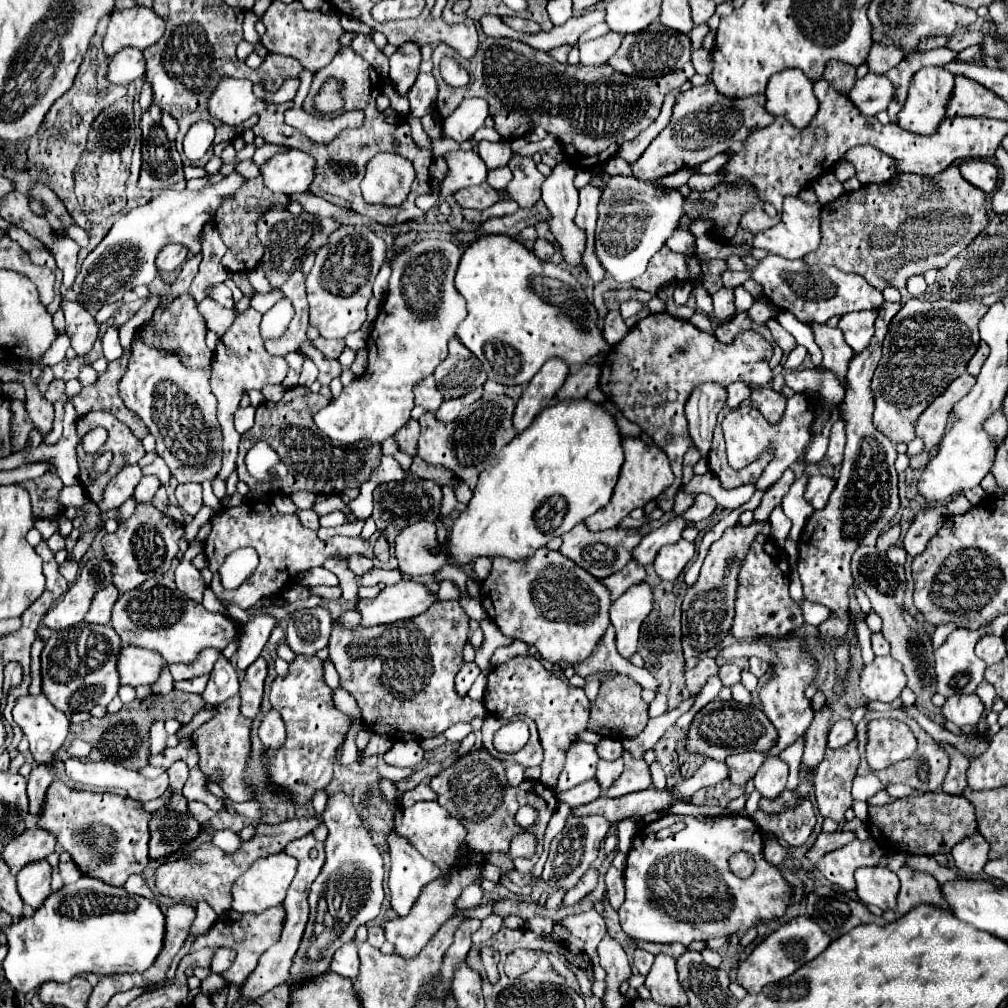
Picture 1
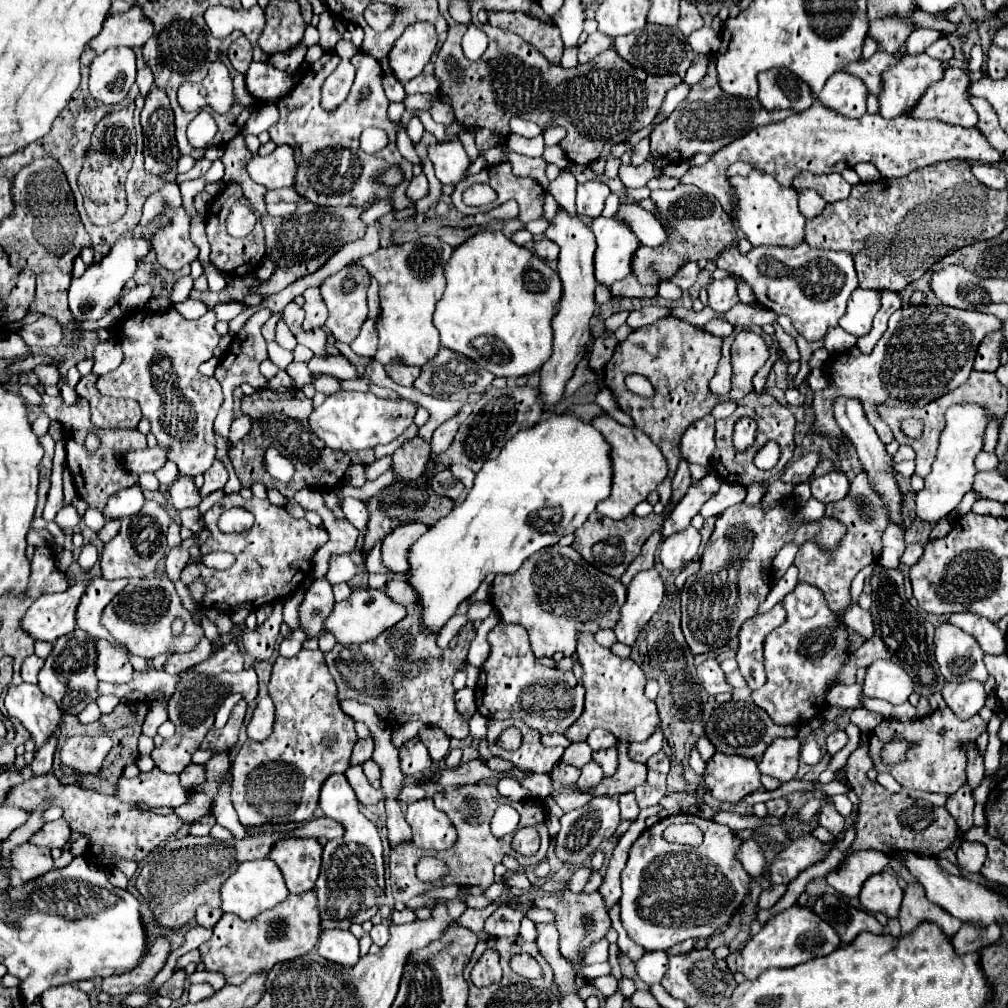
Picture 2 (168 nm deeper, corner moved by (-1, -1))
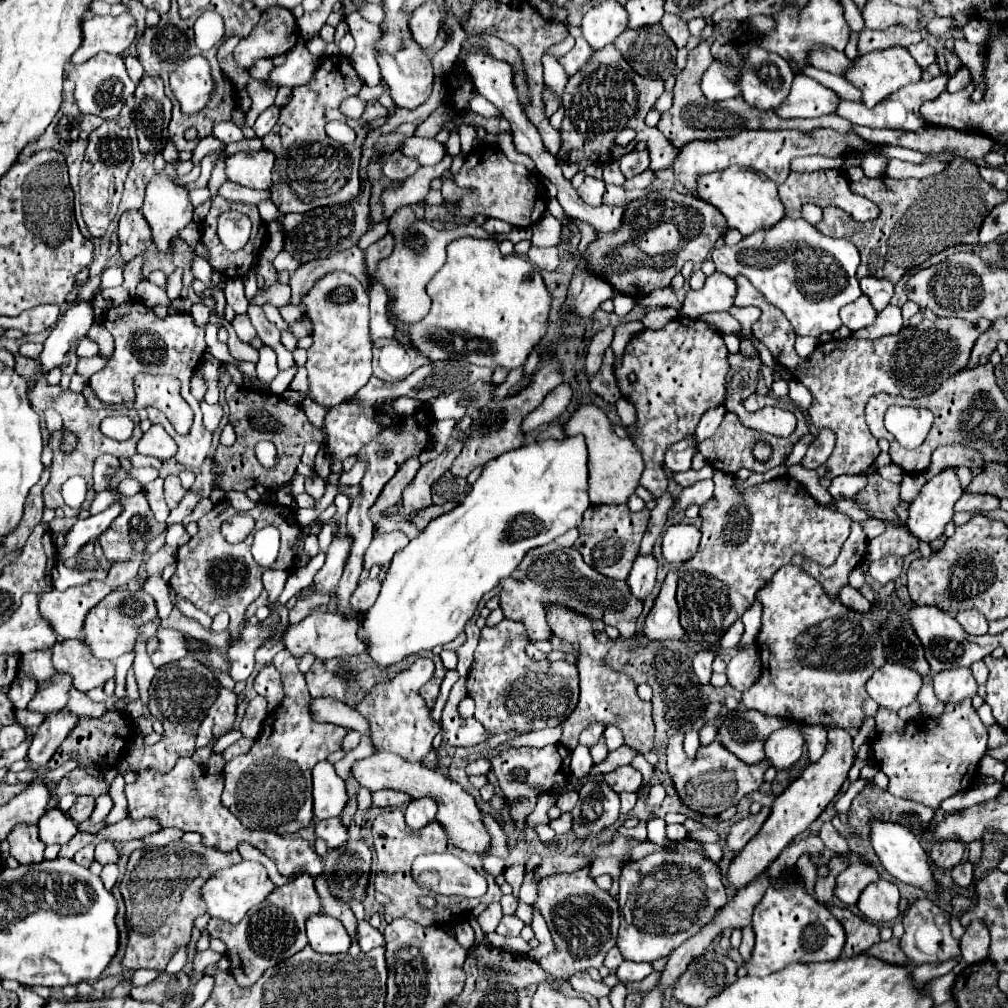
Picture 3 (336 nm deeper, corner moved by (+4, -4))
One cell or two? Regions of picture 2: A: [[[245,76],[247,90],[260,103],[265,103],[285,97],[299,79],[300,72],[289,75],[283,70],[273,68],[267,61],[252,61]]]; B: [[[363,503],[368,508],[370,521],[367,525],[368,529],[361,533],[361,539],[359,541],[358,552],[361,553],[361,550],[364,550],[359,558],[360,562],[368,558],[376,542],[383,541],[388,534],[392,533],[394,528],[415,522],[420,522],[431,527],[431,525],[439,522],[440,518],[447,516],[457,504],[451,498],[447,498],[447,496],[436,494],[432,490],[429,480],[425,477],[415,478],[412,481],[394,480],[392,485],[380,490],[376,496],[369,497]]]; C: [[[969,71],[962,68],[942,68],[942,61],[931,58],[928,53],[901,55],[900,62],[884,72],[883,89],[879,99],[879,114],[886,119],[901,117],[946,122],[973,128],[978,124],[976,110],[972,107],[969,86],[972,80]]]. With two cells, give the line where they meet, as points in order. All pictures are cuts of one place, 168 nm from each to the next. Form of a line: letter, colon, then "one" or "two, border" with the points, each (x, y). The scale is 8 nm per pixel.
A: one
B: one
C: two, border (945, 70), (940, 79), (935, 81), (920, 96), (908, 113), (909, 116)

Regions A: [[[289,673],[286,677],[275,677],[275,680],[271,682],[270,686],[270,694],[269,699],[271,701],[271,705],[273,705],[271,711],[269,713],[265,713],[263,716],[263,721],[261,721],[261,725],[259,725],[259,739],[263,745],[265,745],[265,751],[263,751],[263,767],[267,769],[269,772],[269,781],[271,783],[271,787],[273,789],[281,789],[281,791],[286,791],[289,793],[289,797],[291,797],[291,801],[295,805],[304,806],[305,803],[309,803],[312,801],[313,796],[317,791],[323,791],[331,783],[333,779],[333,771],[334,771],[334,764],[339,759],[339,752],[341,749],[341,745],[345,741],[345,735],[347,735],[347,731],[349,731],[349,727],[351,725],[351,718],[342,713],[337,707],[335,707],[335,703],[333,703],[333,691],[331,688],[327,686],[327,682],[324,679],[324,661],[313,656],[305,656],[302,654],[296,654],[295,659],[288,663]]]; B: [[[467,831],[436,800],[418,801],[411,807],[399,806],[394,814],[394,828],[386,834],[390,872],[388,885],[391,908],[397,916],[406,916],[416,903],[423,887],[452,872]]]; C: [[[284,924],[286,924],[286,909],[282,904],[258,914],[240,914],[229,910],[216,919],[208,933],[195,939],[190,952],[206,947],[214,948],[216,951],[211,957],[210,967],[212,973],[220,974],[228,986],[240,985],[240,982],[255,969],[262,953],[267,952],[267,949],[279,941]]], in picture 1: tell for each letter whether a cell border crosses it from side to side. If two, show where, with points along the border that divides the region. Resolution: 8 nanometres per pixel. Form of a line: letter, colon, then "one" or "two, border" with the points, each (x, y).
A: two, border (273, 708), (283, 719), (285, 737), (279, 745), (275, 747), (267, 746), (265, 748)
B: two, border (394, 828), (424, 858), (432, 860), (443, 874)
C: two, border (216, 950), (219, 947), (225, 947), (230, 948), (234, 952), (230, 965), (219, 973)

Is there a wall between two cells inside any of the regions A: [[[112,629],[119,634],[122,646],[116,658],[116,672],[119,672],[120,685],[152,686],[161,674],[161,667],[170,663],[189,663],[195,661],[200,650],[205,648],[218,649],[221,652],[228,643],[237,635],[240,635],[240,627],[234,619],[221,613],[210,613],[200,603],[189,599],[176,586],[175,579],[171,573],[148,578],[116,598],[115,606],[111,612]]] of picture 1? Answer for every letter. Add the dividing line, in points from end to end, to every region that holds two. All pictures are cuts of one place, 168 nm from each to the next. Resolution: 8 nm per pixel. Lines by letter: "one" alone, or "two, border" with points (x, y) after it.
A: two, border (122, 646), (133, 645), (149, 648), (156, 652), (166, 663)

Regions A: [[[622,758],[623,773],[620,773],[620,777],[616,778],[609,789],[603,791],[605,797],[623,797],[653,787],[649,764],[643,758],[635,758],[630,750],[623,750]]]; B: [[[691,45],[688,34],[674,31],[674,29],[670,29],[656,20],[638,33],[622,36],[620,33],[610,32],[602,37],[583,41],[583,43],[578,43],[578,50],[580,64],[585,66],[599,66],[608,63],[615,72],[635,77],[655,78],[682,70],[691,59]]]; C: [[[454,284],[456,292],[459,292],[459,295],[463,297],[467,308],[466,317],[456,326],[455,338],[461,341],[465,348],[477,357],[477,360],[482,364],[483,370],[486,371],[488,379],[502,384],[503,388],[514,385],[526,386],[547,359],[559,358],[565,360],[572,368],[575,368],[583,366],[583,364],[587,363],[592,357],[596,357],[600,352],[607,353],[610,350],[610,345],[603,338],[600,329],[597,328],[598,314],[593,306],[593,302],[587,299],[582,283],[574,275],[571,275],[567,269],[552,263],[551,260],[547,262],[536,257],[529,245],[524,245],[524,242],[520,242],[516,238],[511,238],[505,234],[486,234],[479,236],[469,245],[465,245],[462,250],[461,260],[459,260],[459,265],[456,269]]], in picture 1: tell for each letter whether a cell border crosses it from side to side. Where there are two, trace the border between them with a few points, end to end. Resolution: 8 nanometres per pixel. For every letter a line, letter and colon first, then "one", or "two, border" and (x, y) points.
A: one
B: two, border (623, 36), (616, 49), (608, 62)
C: one

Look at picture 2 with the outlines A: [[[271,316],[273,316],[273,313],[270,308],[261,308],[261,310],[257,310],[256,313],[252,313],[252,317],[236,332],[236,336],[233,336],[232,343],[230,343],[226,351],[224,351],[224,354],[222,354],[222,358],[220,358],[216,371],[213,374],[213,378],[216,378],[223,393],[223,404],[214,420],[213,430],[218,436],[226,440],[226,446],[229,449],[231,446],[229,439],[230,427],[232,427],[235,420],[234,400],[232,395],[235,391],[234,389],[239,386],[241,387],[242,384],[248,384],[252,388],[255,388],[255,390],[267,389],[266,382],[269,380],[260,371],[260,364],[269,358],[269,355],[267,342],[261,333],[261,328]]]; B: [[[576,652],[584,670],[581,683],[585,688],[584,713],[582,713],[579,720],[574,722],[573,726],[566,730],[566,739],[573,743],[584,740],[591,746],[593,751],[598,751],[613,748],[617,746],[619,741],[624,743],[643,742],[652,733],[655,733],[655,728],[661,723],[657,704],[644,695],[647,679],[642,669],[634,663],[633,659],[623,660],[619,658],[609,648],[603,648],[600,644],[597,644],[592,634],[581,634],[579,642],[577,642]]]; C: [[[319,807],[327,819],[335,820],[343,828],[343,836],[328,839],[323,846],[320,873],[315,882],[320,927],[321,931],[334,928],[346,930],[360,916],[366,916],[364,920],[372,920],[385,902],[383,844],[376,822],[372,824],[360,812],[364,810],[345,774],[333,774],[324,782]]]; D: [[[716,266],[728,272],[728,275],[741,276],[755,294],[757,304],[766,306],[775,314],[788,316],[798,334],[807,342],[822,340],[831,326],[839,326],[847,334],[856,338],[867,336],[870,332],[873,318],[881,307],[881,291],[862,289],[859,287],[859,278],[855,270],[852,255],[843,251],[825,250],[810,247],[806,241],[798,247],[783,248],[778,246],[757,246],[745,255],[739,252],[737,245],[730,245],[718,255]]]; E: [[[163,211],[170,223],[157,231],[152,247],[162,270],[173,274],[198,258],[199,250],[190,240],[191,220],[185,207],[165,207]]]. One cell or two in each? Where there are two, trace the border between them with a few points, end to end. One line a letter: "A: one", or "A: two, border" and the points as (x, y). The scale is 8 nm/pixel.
A: one
B: two, border (586, 740), (587, 736), (596, 727), (601, 727), (607, 729), (618, 741)
C: one
D: two, border (859, 287), (847, 300), (845, 312), (838, 320), (839, 325)
E: one

